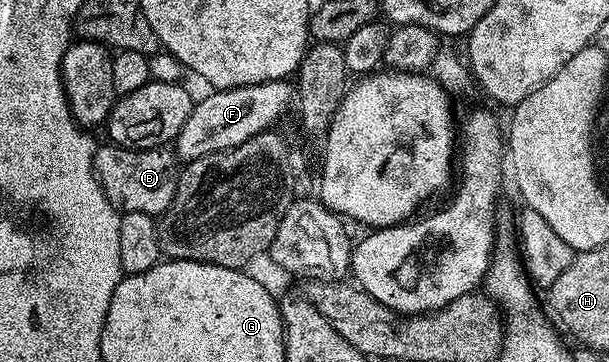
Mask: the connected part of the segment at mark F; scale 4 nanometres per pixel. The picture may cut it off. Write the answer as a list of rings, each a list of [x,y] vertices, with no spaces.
[[[288,81],[264,82],[263,84],[251,84],[240,86],[230,90],[213,90],[206,98],[198,97],[193,104],[193,110],[183,120],[183,128],[179,128],[175,139],[175,154],[182,163],[188,164],[199,160],[208,154],[223,152],[251,140],[251,136],[259,136],[266,131],[272,131],[277,125],[276,122],[284,116],[295,102],[295,90]]]

